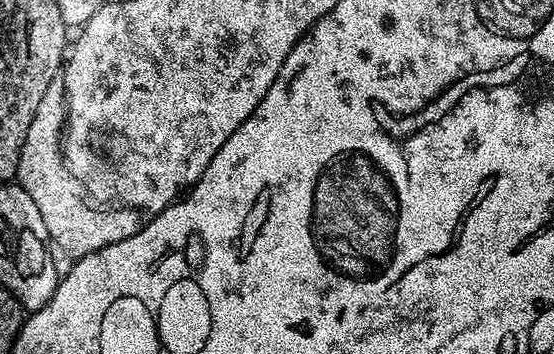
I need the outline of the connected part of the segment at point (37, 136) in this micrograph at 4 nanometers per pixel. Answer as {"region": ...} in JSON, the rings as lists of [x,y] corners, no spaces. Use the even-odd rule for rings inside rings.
{"region":[[[54,79],[51,87],[43,95],[39,107],[35,111],[35,119],[31,119],[31,127],[27,131],[27,139],[23,143],[23,151],[19,159],[16,180],[31,195],[35,207],[39,207],[39,215],[43,215],[43,223],[47,223],[49,240],[58,250],[70,253],[70,258],[86,257],[103,247],[111,247],[111,243],[119,243],[131,235],[135,235],[143,224],[143,217],[136,209],[124,212],[97,215],[90,213],[82,205],[78,196],[77,181],[69,180],[61,167],[63,154],[63,134],[65,131],[65,86]]]}

